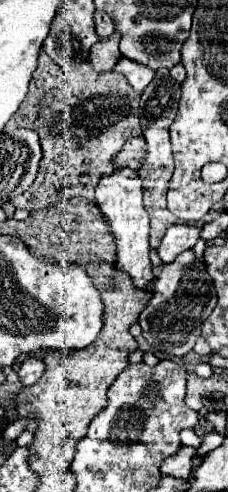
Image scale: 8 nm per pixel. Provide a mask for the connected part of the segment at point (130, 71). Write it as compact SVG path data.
M120 57L120 59L118 59L118 63L114 65L114 71L120 71L120 73L128 79L128 83L130 83L138 93L142 93L144 87L146 87L146 85L152 81L152 77L154 77L154 71L152 71L150 67L140 65L140 63L134 63L134 61L126 59L126 57Z

